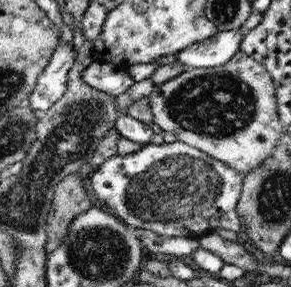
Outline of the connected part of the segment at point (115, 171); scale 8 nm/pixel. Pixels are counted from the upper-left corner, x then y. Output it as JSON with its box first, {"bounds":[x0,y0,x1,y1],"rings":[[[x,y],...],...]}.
{"bounds":[87,140,244,239],"rings":[[[180,140],[163,144],[146,143],[136,152],[110,157],[98,168],[88,170],[87,173],[88,188],[93,191],[93,196],[103,200],[105,208],[109,208],[115,216],[136,230],[147,229],[167,237],[189,239],[198,239],[205,236],[205,233],[216,232],[217,228],[244,232],[244,220],[237,211],[243,176],[223,161]]]}

